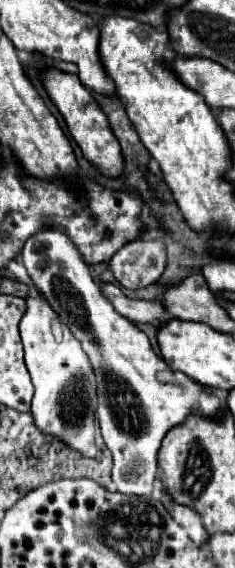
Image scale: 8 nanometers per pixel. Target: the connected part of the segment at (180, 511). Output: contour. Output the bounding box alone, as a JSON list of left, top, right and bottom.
[160,492,208,544]

